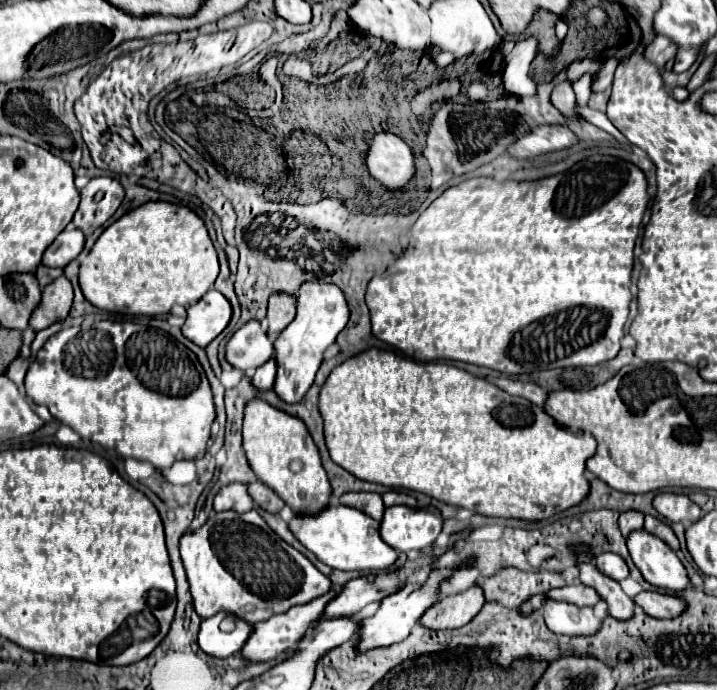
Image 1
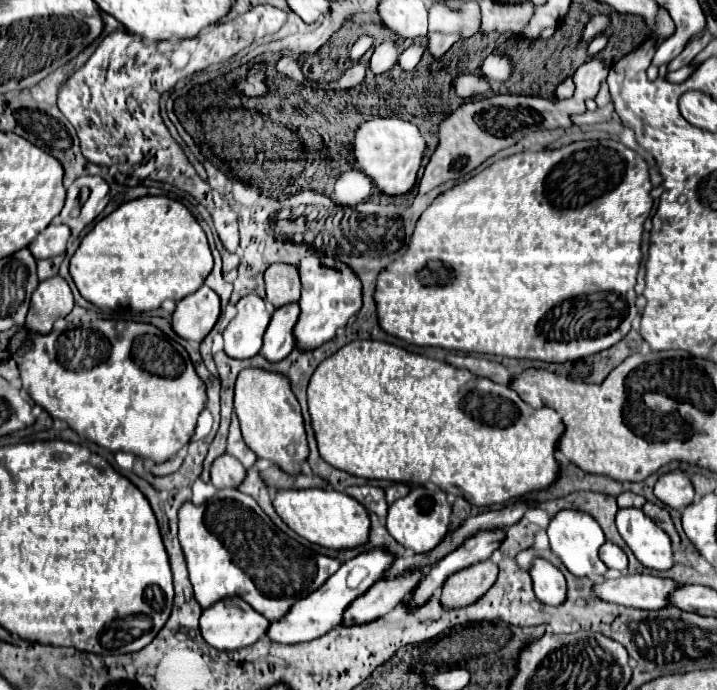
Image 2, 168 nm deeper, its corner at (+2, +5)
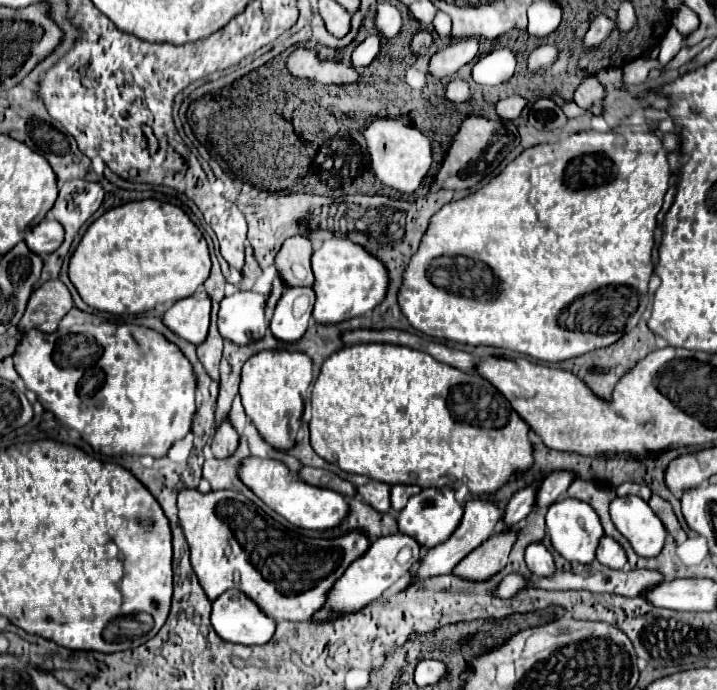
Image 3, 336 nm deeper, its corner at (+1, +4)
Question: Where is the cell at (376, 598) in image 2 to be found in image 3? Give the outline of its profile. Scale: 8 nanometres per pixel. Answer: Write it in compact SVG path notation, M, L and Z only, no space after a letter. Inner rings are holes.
M489 499L467 501L463 523L457 527L455 535L451 535L451 539L447 539L447 543L441 543L439 547L433 547L433 549L425 551L425 555L421 559L421 567L419 567L415 577L421 579L421 577L431 577L431 575L451 573L463 557L467 557L475 547L479 547L483 541L487 541L491 537L491 533L501 525L503 525L503 507L501 507L499 501L489 501Z

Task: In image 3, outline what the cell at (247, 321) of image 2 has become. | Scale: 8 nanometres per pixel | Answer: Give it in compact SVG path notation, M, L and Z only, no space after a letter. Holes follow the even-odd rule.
M237 291L223 297L219 309L219 333L233 343L249 343L265 335L265 297L255 291Z

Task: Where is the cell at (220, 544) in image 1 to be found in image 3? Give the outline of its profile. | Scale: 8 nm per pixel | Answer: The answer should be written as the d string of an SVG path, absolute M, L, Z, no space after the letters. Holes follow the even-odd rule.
M181 489L179 493L179 519L183 533L191 549L191 565L203 585L207 597L213 601L227 589L241 589L245 595L255 599L267 615L275 621L307 621L327 601L327 593L333 589L345 569L359 559L371 547L371 539L365 531L355 529L333 539L307 537L297 531L289 531L265 515L245 495L235 491L209 491L199 493L197 489Z

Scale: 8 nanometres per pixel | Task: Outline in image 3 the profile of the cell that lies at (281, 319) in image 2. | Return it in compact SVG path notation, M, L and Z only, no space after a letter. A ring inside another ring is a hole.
M289 287L275 307L271 319L271 333L281 341L297 341L309 327L311 311L315 305L313 287Z

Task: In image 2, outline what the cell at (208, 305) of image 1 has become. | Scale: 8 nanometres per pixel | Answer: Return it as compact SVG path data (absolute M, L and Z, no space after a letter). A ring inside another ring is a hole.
M208 286L182 298L172 316L172 328L190 342L202 342L220 316L220 298Z

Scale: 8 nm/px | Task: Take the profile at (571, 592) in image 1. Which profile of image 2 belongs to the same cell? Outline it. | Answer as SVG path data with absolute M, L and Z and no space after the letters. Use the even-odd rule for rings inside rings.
M608 569L604 580L592 586L592 592L604 602L634 606L644 610L658 610L668 606L668 594L676 586L678 584L670 578L658 578L648 574L630 576L630 574Z

